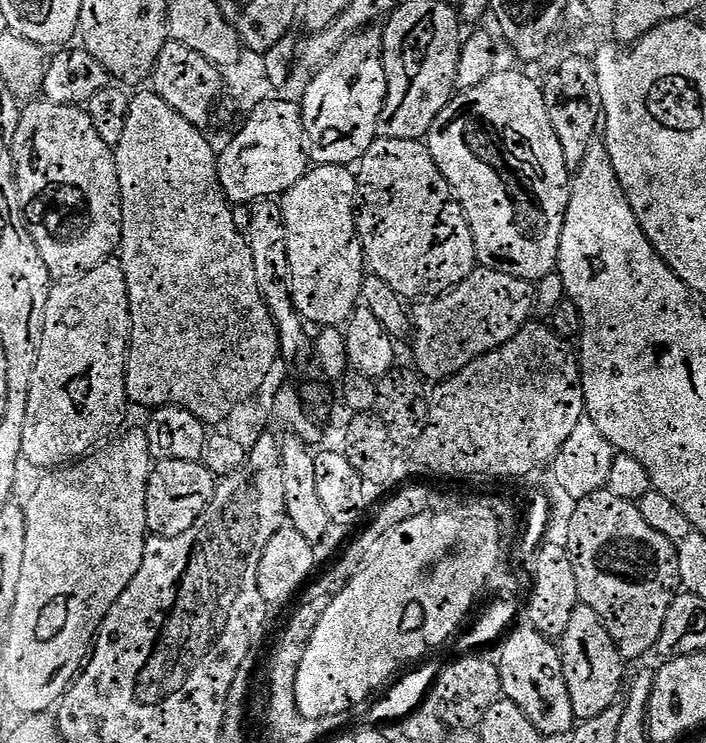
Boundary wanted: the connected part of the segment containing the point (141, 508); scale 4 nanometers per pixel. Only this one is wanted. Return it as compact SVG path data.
M143 427L130 428L91 454L41 475L44 477L40 485L26 501L26 552L17 600L6 620L8 637L4 640L2 684L2 691L9 695L11 707L20 714L47 712L59 705L61 696L80 675L100 631L100 624L114 602L118 602L122 590L130 586L144 561L144 541L149 535L146 486L150 482L154 461L147 431Z

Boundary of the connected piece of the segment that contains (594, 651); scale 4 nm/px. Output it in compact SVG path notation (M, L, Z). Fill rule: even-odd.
M581 604L576 607L577 617L585 616L588 621L585 624L577 623L564 631L559 637L558 647L562 658L562 674L566 678L566 686L570 690L570 702L577 721L598 718L602 710L606 710L611 704L617 703L621 695L620 683L625 683L624 660L617 641L612 641L613 633L605 628L597 619L596 611L590 606Z

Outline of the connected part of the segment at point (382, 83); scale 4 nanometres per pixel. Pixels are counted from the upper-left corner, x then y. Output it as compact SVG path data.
M373 26L363 28L362 31L354 33L344 45L334 54L334 58L329 60L323 68L315 73L316 76L304 88L304 100L299 101L300 113L302 114L302 122L304 123L304 139L308 146L308 159L313 165L321 164L343 164L345 166L355 165L366 154L366 150L370 150L370 146L376 139L376 127L378 126L378 118L382 114L382 106L386 102L386 70L384 69L384 33L379 27Z

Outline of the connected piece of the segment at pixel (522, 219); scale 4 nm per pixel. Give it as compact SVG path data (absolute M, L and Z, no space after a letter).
M498 70L490 78L486 78L486 82L482 82L482 86L474 86L470 90L453 95L452 100L438 114L438 118L434 118L426 137L428 149L438 170L447 178L456 199L464 207L464 216L468 220L474 238L477 265L490 270L498 270L502 274L510 274L514 278L522 278L529 282L539 282L542 278L546 278L546 274L557 271L560 262L562 226L566 222L566 210L570 206L570 194L572 193L570 173L563 157L562 145L551 125L549 107L549 101L544 101L543 90L526 73Z

